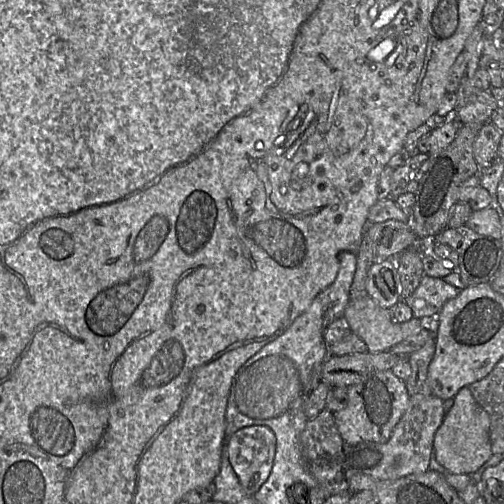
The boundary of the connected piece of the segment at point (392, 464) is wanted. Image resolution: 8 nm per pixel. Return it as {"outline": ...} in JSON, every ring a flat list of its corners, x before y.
{"outline":[[415,394,410,396,409,405,395,426,387,442,364,442,357,445,346,443,335,424,334,413,324,409,315,418,308,420,301,434,301,452,308,470,324,489,327,497,349,491,349,481,354,475,366,475,374,480,396,480,411,474,430,470,434,437,445,417,444,401,434,395]]}

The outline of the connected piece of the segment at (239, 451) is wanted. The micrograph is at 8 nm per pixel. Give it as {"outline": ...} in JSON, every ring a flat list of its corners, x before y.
{"outline":[[266,426,237,430,228,440,227,455,244,490,254,496,271,473,276,436]]}

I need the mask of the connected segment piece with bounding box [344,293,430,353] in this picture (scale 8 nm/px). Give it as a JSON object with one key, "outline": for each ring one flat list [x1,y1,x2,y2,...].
{"outline":[[366,293,349,301,344,317,351,331,366,343,371,353,389,351,391,347,420,332,430,322,413,317,408,322,398,323,391,311,380,308]]}

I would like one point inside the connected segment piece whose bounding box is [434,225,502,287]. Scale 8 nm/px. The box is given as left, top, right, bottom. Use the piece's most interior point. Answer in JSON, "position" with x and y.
{"position":[479,257]}

